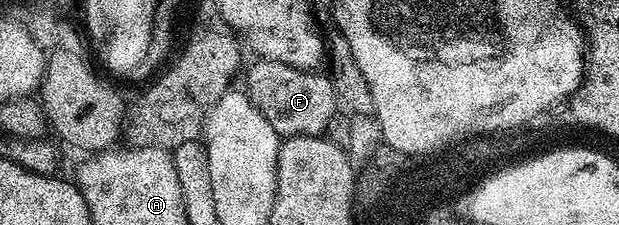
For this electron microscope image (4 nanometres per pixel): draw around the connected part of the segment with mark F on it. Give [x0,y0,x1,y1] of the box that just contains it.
[243,59,336,138]

